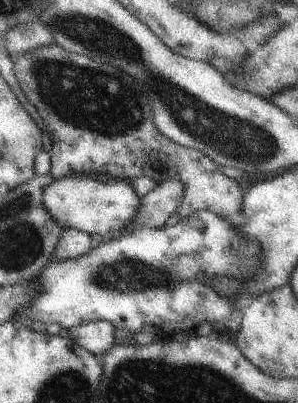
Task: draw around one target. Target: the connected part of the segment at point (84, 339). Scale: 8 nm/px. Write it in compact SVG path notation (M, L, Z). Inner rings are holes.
M100 319L86 324L82 323L76 328L70 328L67 337L88 352L100 356L119 343L114 332L116 332L114 324Z

